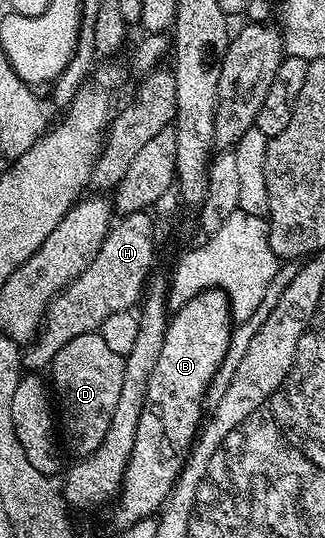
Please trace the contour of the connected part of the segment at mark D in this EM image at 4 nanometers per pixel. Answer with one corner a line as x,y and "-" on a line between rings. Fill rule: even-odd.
101,332
89,333
72,339
72,343
64,343
64,347
56,351
54,364
48,370
61,436
78,455
91,453
100,447
112,419
112,411
116,411
116,399
120,399
120,386
124,384
123,354
117,353
102,336

